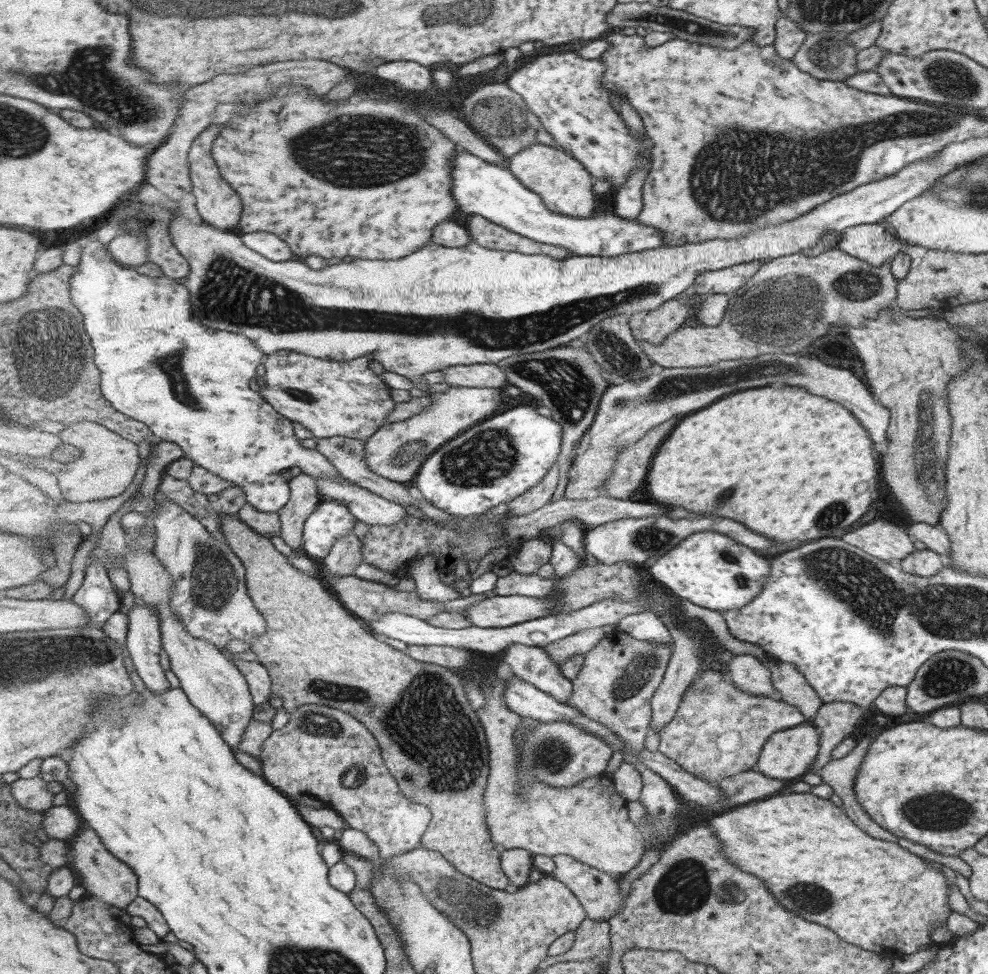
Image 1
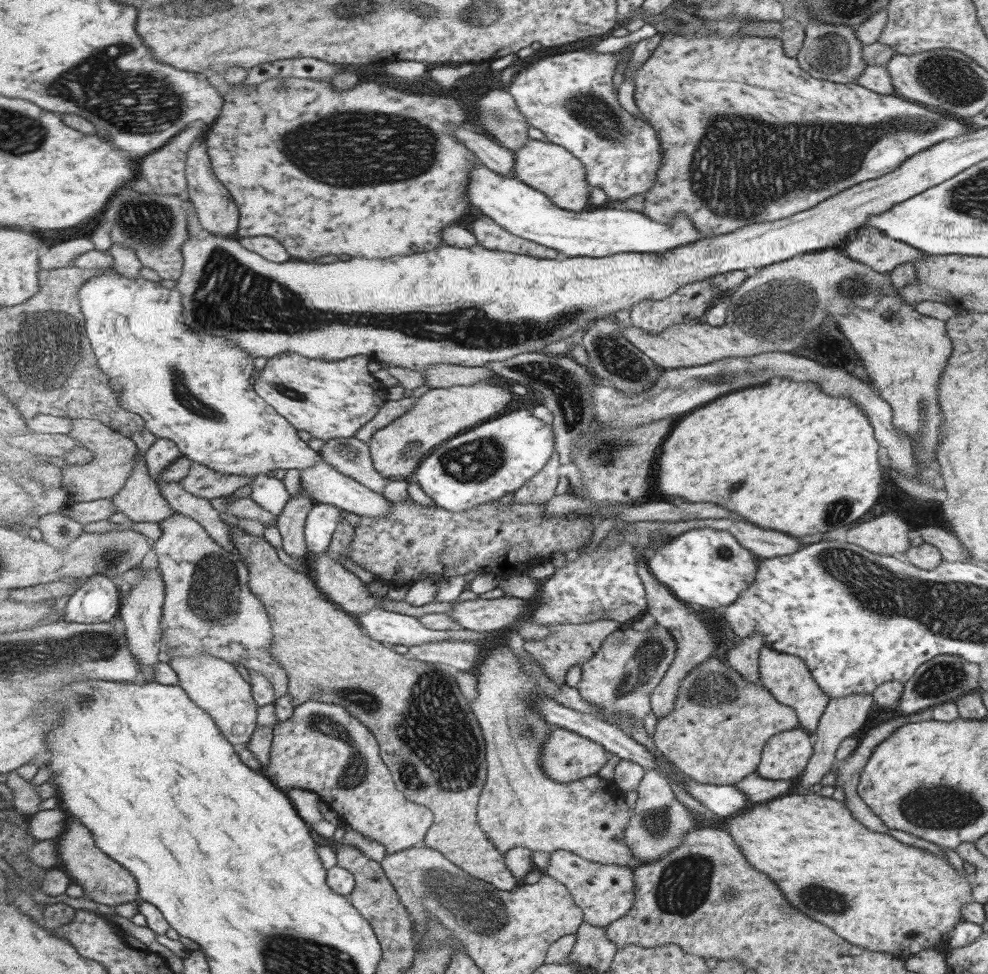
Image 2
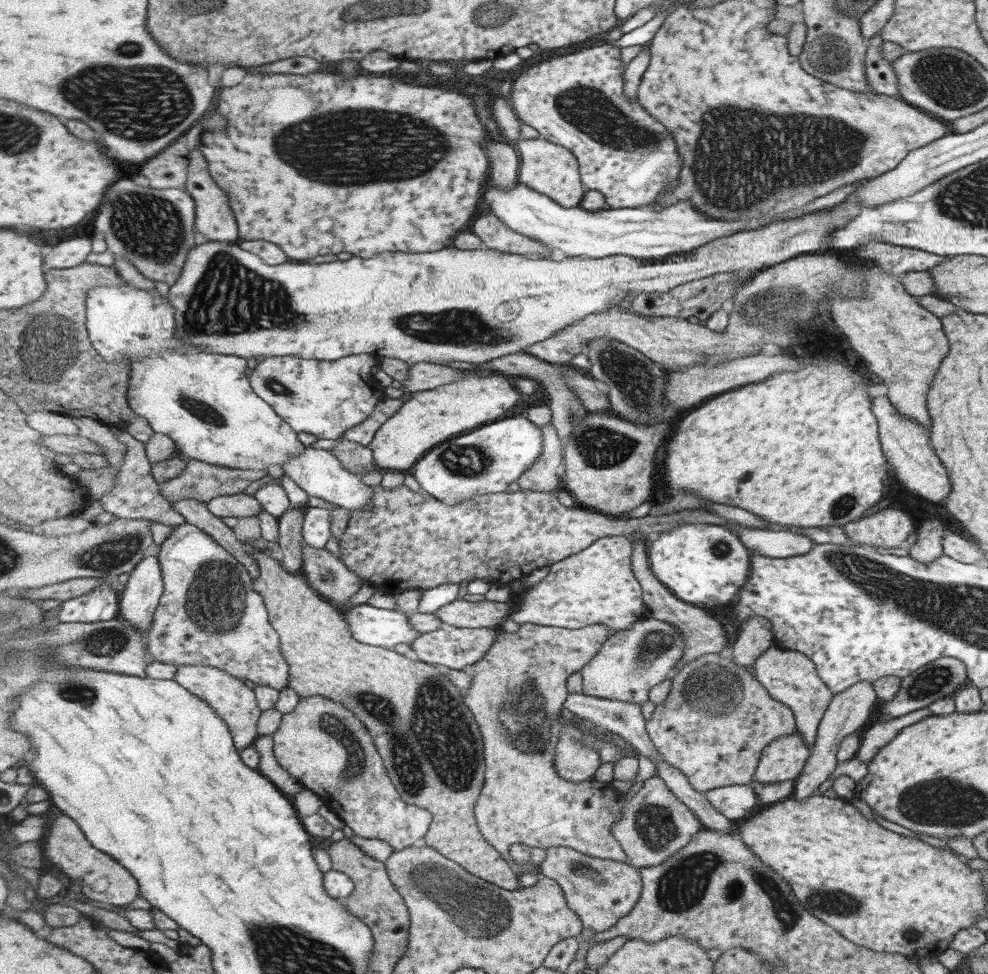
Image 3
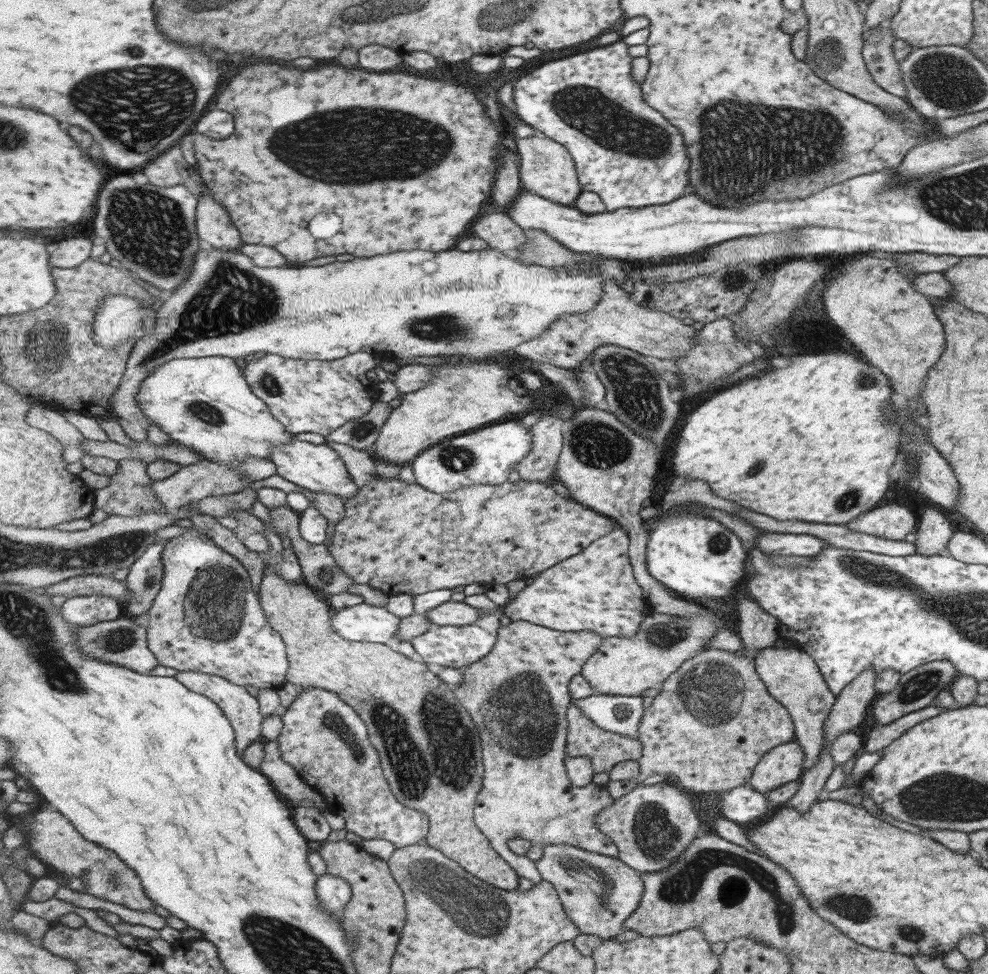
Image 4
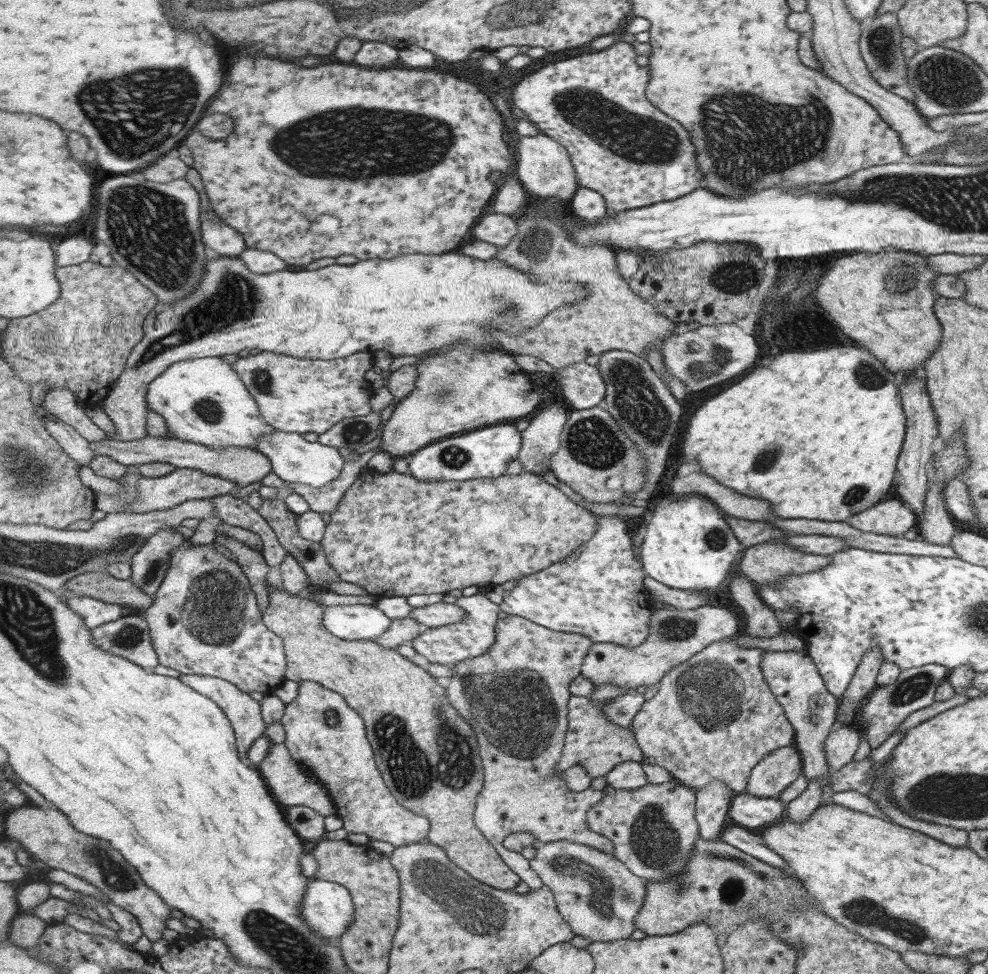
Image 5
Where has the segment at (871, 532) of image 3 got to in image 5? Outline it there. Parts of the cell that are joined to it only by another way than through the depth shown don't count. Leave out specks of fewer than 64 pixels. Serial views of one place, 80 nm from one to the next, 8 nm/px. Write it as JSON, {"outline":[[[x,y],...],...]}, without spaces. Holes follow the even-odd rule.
{"outline":[[[900,500],[877,502],[864,512],[849,517],[847,524],[861,532],[903,536],[913,527],[915,516]]]}

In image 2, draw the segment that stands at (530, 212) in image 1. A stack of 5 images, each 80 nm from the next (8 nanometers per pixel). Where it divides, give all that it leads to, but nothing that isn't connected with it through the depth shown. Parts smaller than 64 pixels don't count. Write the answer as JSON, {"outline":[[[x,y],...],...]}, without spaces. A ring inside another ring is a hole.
{"outline":[[[481,163],[470,172],[470,183],[466,190],[471,206],[479,208],[483,215],[490,216],[497,224],[503,226],[516,236],[558,250],[562,257],[603,258],[621,253],[664,253],[707,238],[701,230],[697,230],[686,212],[678,212],[672,222],[663,224],[655,222],[642,211],[631,211],[618,206],[589,208],[581,212],[573,212],[559,208],[544,192],[539,192],[531,185],[525,184],[518,177],[506,177]]]}

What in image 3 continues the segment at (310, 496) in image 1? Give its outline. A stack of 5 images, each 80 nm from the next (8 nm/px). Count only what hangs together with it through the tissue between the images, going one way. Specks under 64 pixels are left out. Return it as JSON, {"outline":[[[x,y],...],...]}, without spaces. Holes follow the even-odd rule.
{"outline":[[[307,506],[288,509],[279,518],[280,521],[280,540],[284,559],[281,562],[291,574],[302,574],[304,566],[304,542],[303,525]]]}

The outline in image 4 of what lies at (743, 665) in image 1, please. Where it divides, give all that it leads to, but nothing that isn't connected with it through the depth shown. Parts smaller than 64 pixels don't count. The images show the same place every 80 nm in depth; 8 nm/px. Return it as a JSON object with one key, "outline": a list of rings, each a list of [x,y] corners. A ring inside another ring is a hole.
{"outline":[[[739,584],[739,592],[736,592],[739,616],[736,632],[742,640],[742,649],[737,653],[754,656],[762,648],[773,647],[779,639],[778,620],[750,600],[746,589],[745,585]]]}

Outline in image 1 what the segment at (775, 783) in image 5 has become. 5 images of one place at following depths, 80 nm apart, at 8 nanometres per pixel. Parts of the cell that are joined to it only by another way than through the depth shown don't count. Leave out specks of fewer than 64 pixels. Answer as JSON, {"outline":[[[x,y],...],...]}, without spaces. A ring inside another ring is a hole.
{"outline":[[[809,723],[772,734],[762,747],[755,770],[775,779],[800,779],[819,748],[818,730]]]}

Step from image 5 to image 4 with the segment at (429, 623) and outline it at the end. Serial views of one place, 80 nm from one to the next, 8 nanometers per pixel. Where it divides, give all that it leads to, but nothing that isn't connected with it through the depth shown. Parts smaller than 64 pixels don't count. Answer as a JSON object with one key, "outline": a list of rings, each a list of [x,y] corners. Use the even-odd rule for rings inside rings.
{"outline":[[[449,601],[430,610],[427,616],[435,626],[467,626],[475,624],[484,612],[463,601]]]}

